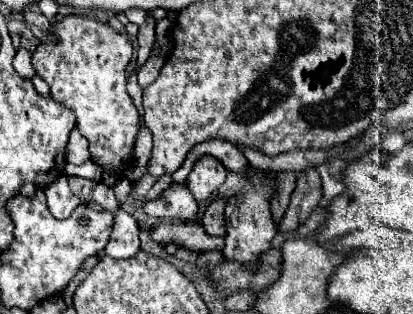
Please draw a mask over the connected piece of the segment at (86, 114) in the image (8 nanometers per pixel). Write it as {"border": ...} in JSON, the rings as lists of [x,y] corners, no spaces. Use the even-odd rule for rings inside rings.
{"border":[[[90,16],[54,20],[48,32],[56,42],[44,42],[34,50],[36,74],[50,86],[50,96],[74,112],[76,128],[90,142],[92,160],[104,170],[126,170],[140,118],[126,90],[126,66],[132,60],[128,36]]]}

